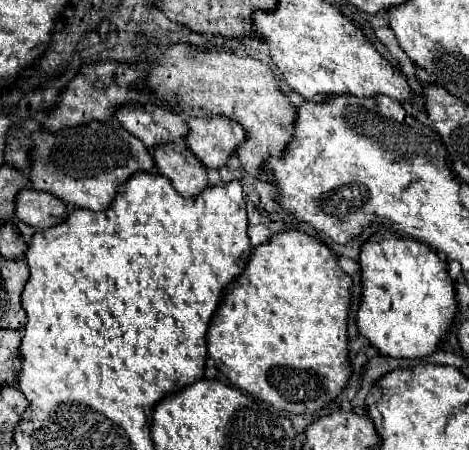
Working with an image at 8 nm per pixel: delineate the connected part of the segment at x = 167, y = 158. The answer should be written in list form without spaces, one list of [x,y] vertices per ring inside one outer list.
[[[167,144],[153,150],[155,170],[161,176],[167,176],[173,188],[185,198],[197,196],[203,188],[209,186],[207,168],[195,158],[187,144]]]

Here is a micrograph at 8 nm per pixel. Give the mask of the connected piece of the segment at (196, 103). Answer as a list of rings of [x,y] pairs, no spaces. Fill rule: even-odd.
[[[147,42],[143,44],[143,50],[151,58],[149,86],[157,98],[167,100],[177,112],[199,118],[213,118],[221,114],[239,122],[247,130],[247,142],[237,150],[247,174],[255,178],[263,176],[267,158],[285,154],[293,138],[297,108],[281,92],[277,74],[271,66],[227,50],[205,50],[193,54],[193,48],[187,44],[173,44],[161,50]]]

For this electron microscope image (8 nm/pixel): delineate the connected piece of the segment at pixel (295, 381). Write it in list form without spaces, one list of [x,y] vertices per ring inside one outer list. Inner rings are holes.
[[[285,230],[275,234],[267,244],[261,244],[257,248],[253,248],[251,258],[247,262],[247,268],[243,272],[247,276],[247,284],[231,284],[231,288],[227,288],[225,298],[221,300],[221,306],[217,308],[209,332],[207,332],[207,352],[209,356],[215,360],[217,368],[241,390],[249,392],[255,398],[261,398],[263,402],[275,406],[277,410],[285,410],[291,414],[313,414],[317,410],[321,410],[323,406],[327,406],[329,402],[333,402],[347,386],[347,380],[351,376],[351,364],[349,364],[349,348],[347,348],[347,314],[349,314],[349,302],[351,302],[351,286],[353,280],[349,274],[345,274],[339,264],[337,264],[337,256],[323,244],[319,242],[315,236],[309,236],[305,232],[299,230]]]

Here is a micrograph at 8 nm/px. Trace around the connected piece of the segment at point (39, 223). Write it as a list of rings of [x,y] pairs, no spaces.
[[[25,188],[17,196],[17,218],[35,230],[45,230],[61,224],[69,216],[69,208],[65,202],[55,198],[49,192],[39,192],[33,188]]]

